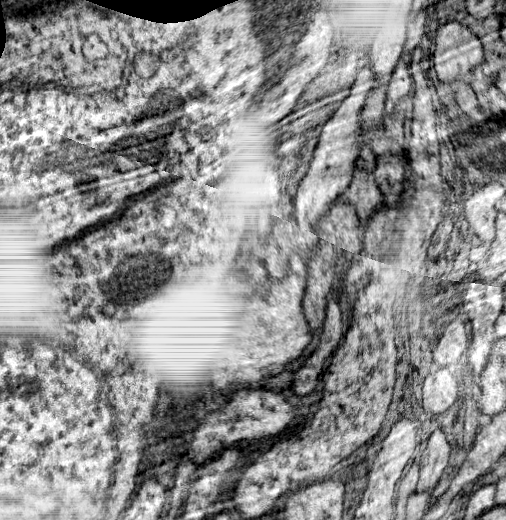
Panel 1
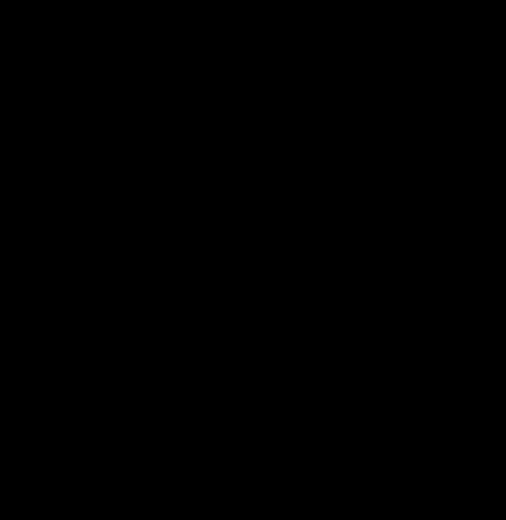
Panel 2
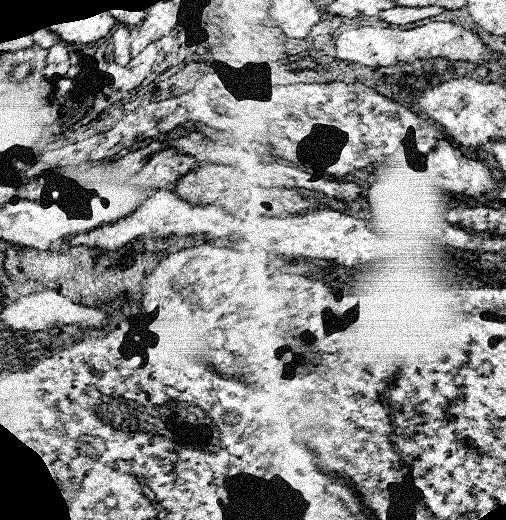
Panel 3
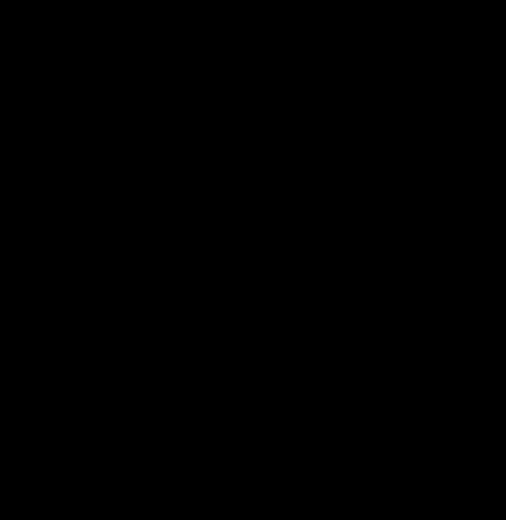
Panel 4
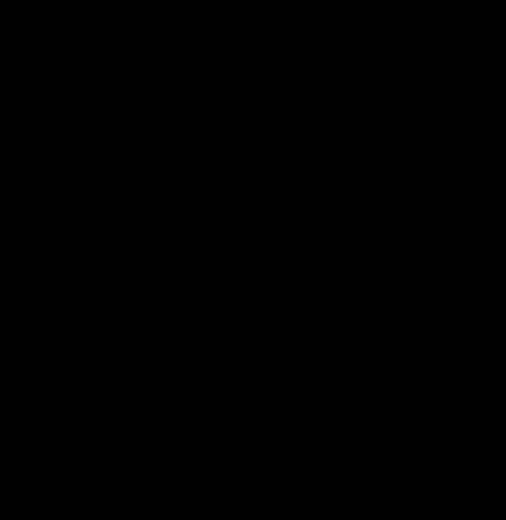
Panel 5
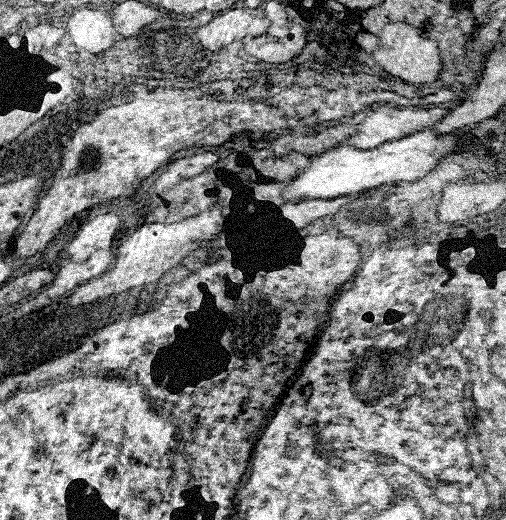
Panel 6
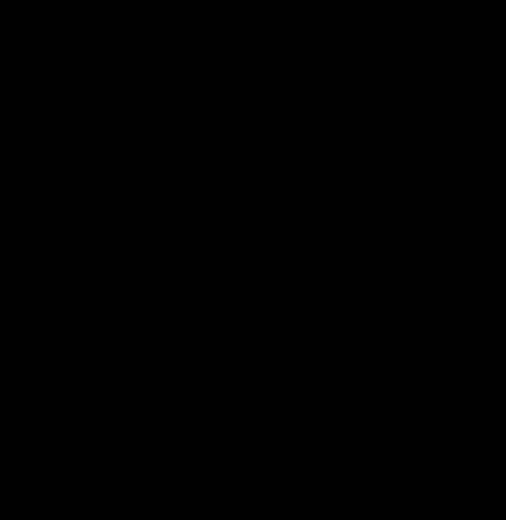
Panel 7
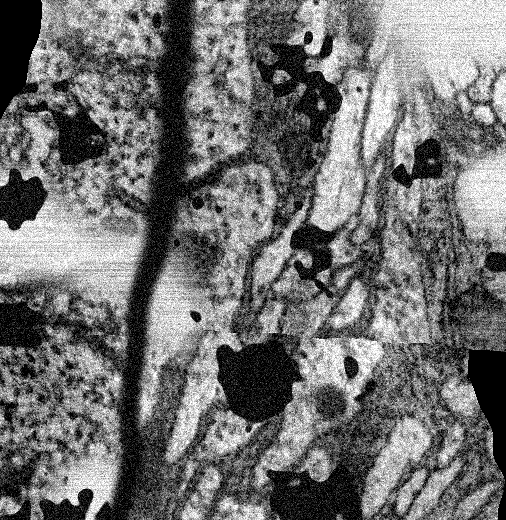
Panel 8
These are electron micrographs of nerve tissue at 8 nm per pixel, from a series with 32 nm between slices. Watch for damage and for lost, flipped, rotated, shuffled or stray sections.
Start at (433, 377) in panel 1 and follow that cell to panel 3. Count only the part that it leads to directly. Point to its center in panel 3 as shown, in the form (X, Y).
(294, 15)

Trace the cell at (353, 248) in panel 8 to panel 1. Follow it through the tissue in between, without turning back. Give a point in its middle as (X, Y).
(364, 195)

